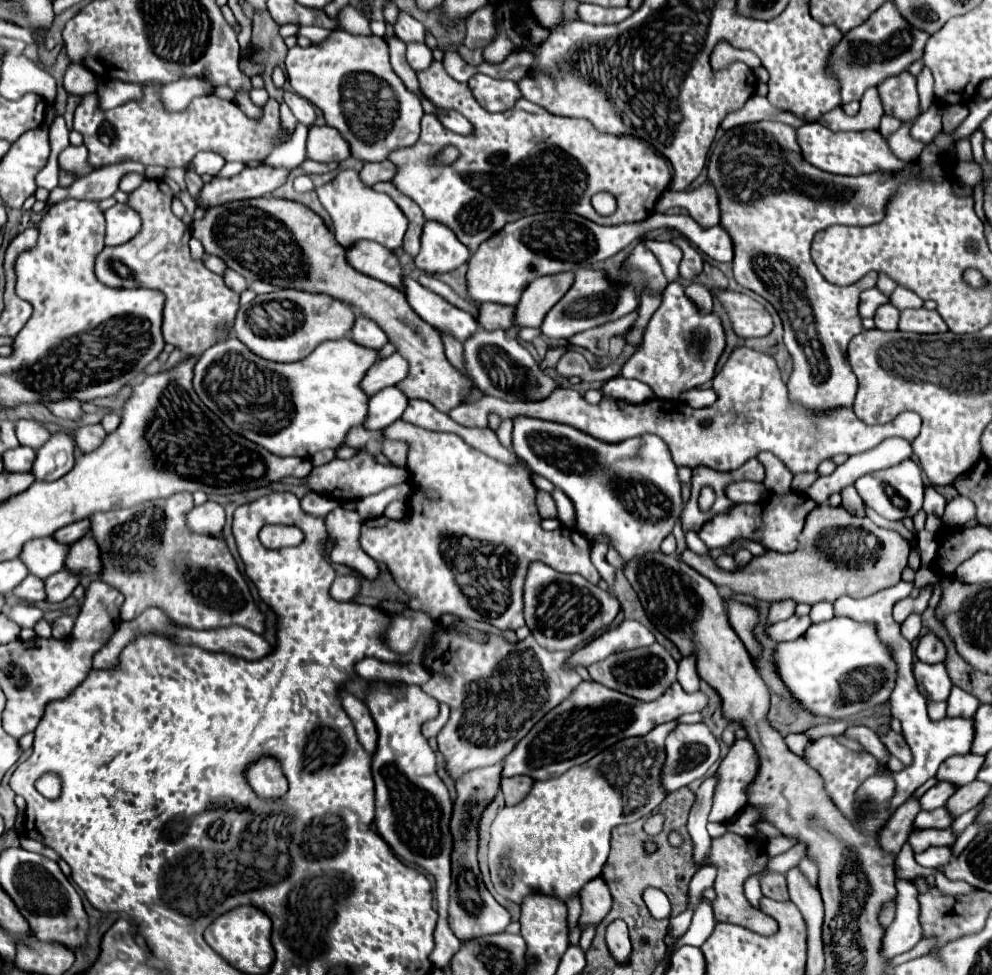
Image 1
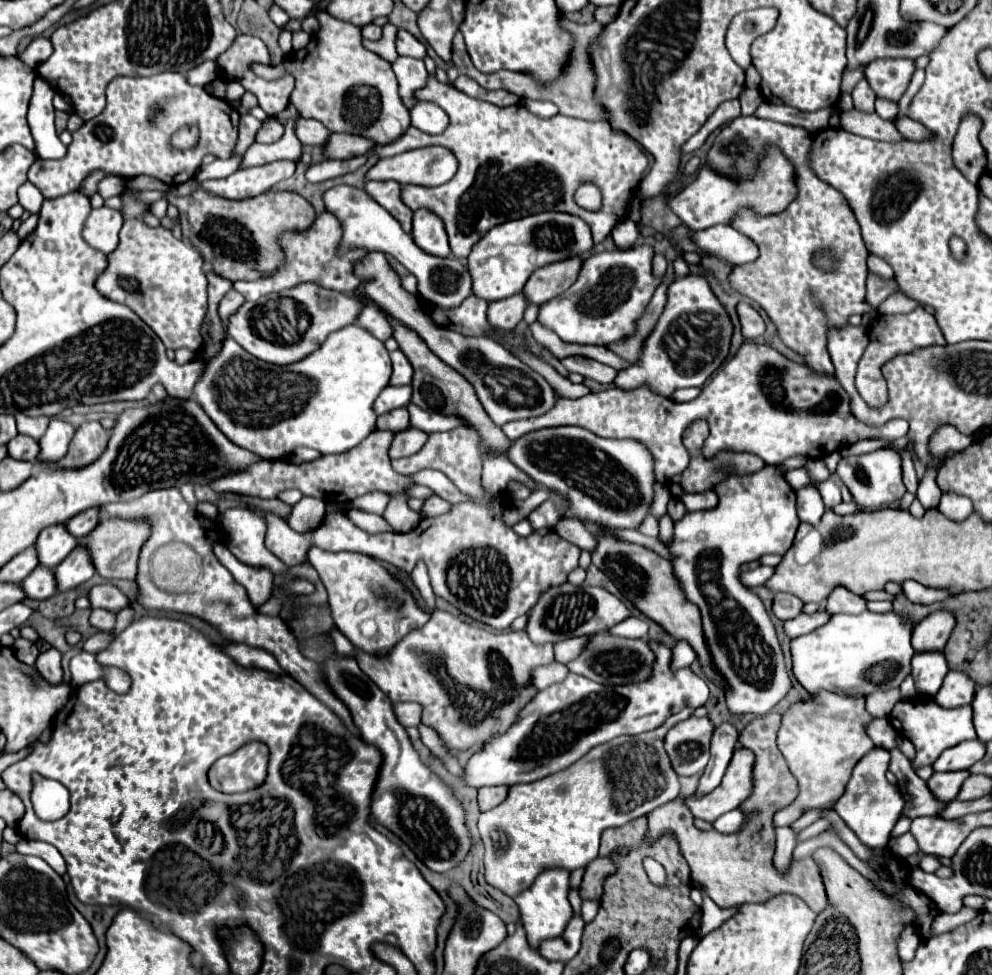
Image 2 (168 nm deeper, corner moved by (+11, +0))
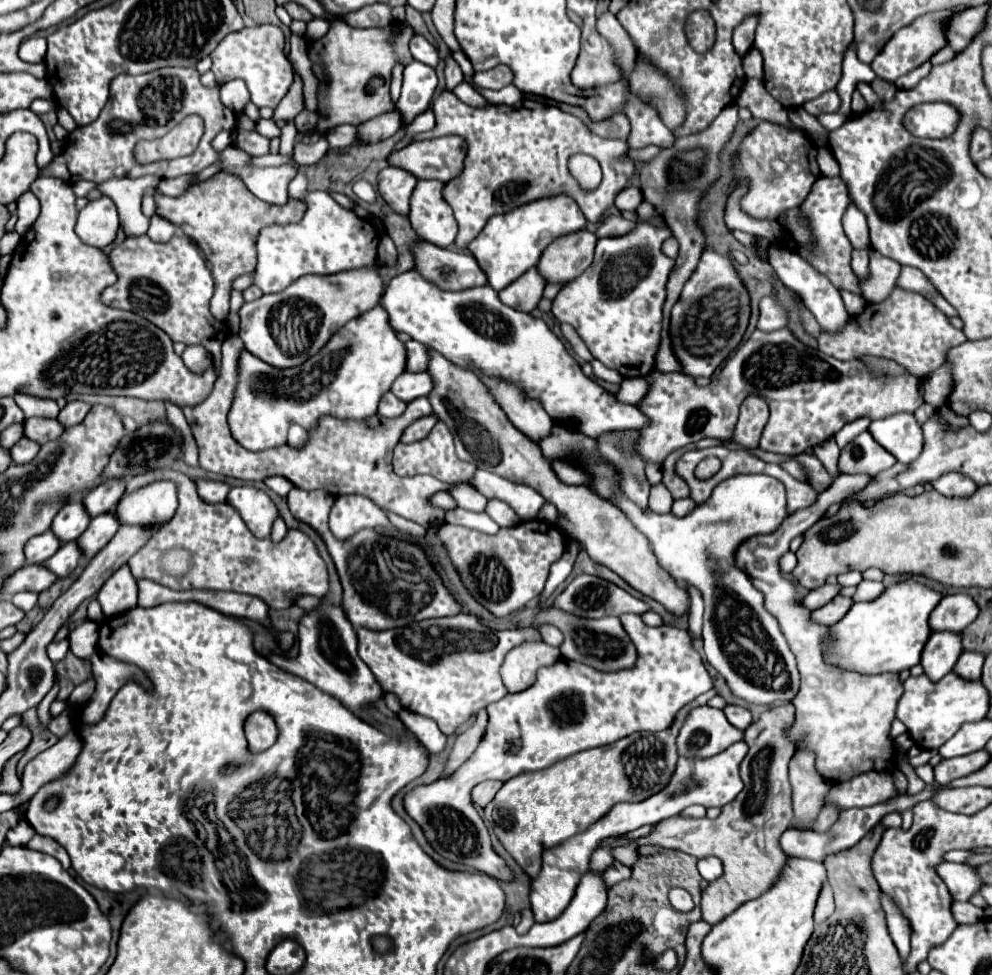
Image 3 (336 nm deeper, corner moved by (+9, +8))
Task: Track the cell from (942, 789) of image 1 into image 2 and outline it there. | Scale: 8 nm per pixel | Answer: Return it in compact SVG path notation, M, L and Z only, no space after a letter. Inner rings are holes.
M956 771L956 773L934 773L928 779L928 789L932 789L934 797L940 797L940 801L952 801L956 799L956 793L960 791L964 779L968 777L968 771Z

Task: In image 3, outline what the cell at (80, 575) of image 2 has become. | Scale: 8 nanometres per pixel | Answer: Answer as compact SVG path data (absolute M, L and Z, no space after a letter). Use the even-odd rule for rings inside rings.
M110 509L110 513L102 513L90 521L88 529L78 539L86 561L90 561L114 537L118 527L120 523L116 519L116 509Z

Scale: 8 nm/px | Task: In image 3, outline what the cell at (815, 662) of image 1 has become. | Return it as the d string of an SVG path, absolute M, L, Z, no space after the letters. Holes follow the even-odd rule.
M908 577L906 581L886 587L884 593L874 601L854 603L846 617L830 629L832 645L830 649L826 649L828 661L840 665L842 669L852 669L858 673L900 673L902 669L914 667L916 663L920 663L920 653L932 633L928 617L942 601L942 597L944 595L934 591L932 587ZM840 633L846 633L848 637L840 637Z

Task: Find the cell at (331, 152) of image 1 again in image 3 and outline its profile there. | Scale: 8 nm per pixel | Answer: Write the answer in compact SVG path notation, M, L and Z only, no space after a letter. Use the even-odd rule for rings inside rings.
M398 111L384 113L384 115L378 115L362 125L358 125L358 133L360 133L358 139L366 141L366 143L376 143L376 141L392 137L394 133L400 131L400 127L402 127L402 117Z

